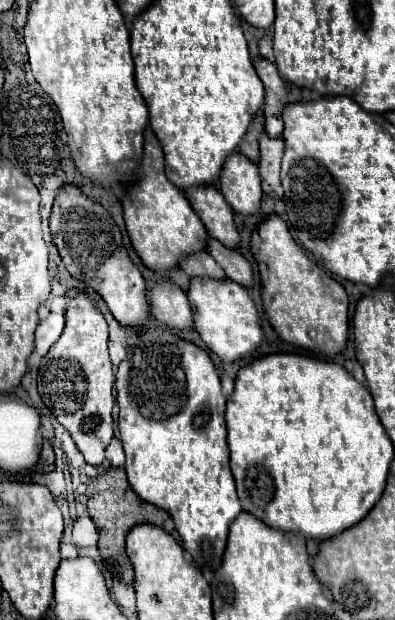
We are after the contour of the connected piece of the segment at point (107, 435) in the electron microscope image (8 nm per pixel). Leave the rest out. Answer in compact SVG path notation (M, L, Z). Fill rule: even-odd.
M71 289L67 293L67 301L69 301L69 307L65 313L65 331L59 337L59 341L49 349L49 353L41 359L41 365L39 365L39 395L43 403L47 405L47 409L55 415L55 419L71 433L85 461L93 467L99 467L105 463L105 449L109 441L113 439L111 409L115 403L113 399L115 375L113 375L113 365L107 353L107 321L85 291Z

